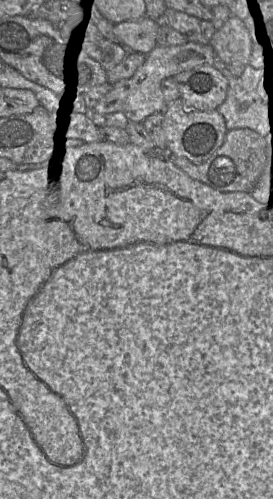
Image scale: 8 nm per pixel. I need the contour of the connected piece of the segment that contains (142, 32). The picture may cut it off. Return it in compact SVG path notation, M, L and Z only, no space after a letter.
M150 18L136 21L125 21L114 25L115 40L128 52L148 54L157 45L157 35L161 22Z

